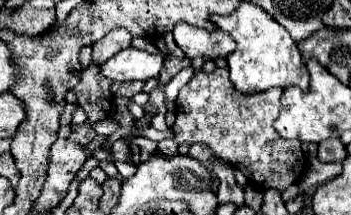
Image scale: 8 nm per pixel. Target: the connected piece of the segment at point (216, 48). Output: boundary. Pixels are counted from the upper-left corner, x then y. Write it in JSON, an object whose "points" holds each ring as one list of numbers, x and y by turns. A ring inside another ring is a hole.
{"points":[[181,24,173,28,175,44,183,50,185,58,205,58,205,60,217,60,227,58,235,50,235,40,229,34,223,34,221,30,205,30,189,24]]}

